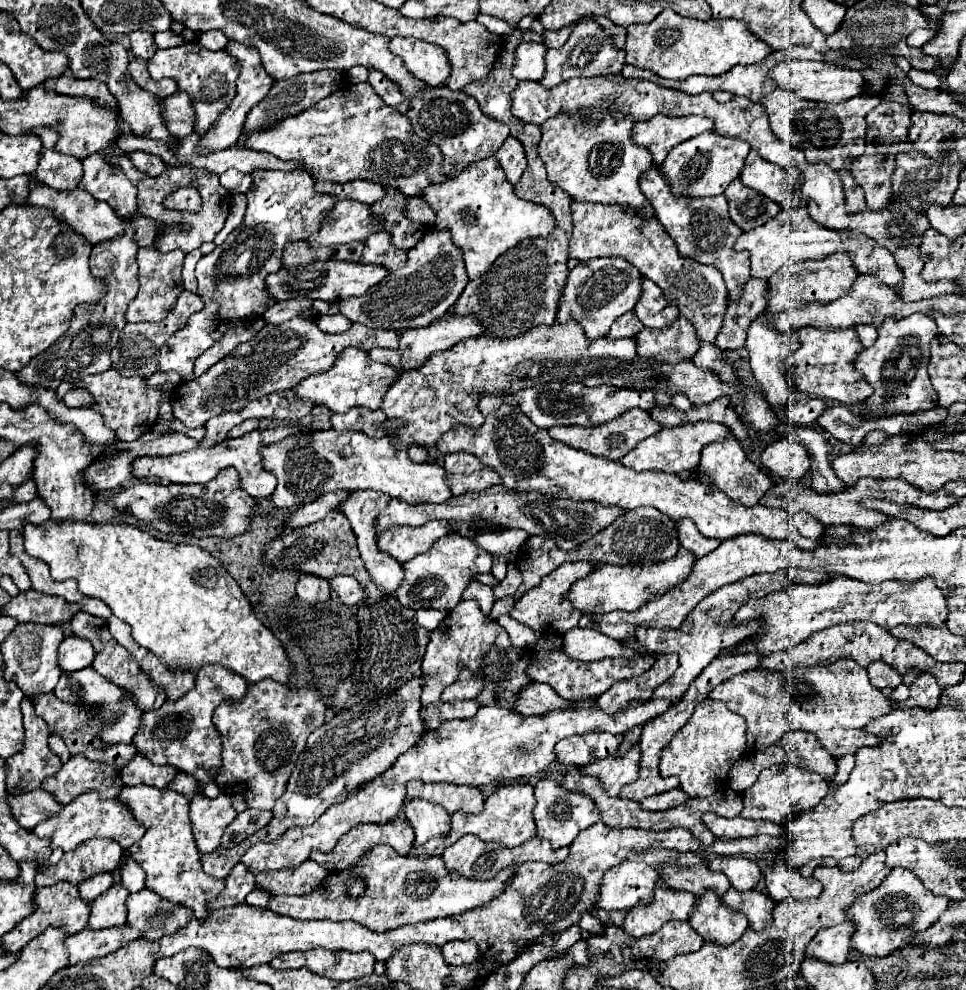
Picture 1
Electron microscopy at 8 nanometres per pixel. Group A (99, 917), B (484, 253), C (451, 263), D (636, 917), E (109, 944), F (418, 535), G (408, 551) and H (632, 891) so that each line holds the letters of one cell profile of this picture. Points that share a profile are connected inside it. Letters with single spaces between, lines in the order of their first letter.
A
B
C
D
E
F G
H

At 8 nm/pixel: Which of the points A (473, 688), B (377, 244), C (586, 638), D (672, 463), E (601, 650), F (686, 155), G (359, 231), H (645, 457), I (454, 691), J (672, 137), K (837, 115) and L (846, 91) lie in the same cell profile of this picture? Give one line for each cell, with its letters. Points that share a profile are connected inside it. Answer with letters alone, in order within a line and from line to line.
A I
B
C E
D H
F
G
J
K
L

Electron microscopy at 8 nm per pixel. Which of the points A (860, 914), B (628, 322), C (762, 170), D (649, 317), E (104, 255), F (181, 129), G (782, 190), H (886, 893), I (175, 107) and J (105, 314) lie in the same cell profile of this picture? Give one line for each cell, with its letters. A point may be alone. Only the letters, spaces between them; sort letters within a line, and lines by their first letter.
A H
B
C G
D
E J
F I

